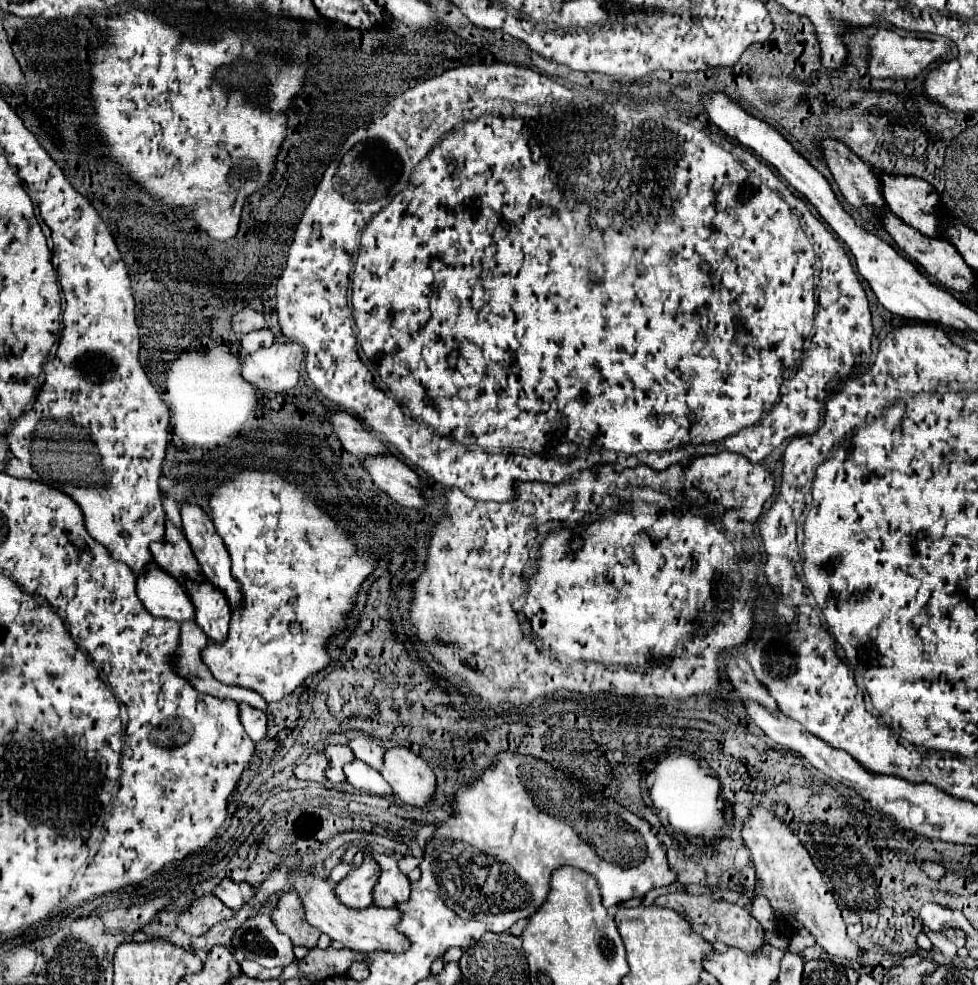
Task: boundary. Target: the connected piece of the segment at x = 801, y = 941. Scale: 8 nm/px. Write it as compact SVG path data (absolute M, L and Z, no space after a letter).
M803 932L803 934L797 934L797 936L791 938L791 944L789 944L787 950L791 950L791 952L801 952L801 950L805 950L807 946L813 946L813 944L815 944L815 938L813 938L809 932Z

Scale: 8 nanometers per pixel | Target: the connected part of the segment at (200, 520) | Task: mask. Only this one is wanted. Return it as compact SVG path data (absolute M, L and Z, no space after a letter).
M183 502L183 504L181 504L181 522L183 522L183 532L185 532L185 536L187 536L187 540L189 540L191 548L193 548L193 554L195 554L197 560L199 560L199 566L201 566L201 572L205 574L205 578L211 580L211 584L215 584L219 590L225 592L225 596L227 596L231 608L239 606L239 604L241 604L239 584L237 584L237 580L231 576L231 560L229 560L227 548L225 548L223 540L217 536L209 514L205 514L197 504Z

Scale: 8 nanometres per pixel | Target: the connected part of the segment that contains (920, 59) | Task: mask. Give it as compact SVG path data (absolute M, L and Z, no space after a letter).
M877 28L871 38L871 78L915 78L923 68L939 58L939 48L931 40L899 38L895 32Z

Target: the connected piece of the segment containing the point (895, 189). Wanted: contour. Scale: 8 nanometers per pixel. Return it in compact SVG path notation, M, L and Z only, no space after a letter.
M887 172L879 174L879 180L883 180L883 198L893 214L925 236L939 236L941 198L929 182L915 176L889 176Z

